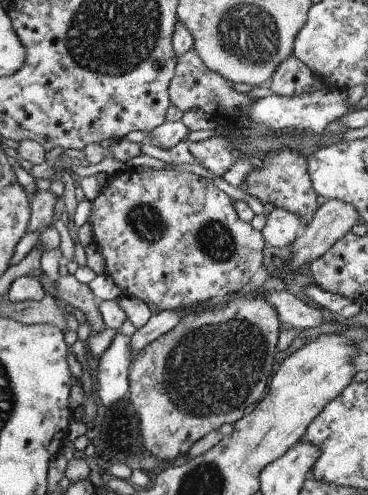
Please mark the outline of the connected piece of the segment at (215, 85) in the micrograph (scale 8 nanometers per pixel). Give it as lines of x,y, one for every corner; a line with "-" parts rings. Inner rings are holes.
189,48
185,54
181,54
176,59
174,75
168,86
168,96
171,104
183,113
193,109
201,110
211,116
218,112
233,112
235,108
247,108
249,104
259,100
259,98
250,98
245,92
236,92
231,87
232,84
233,82
221,78
221,74
209,70
195,54
195,50

